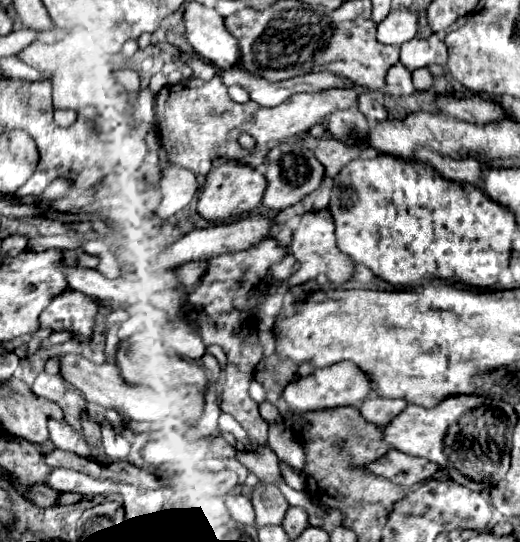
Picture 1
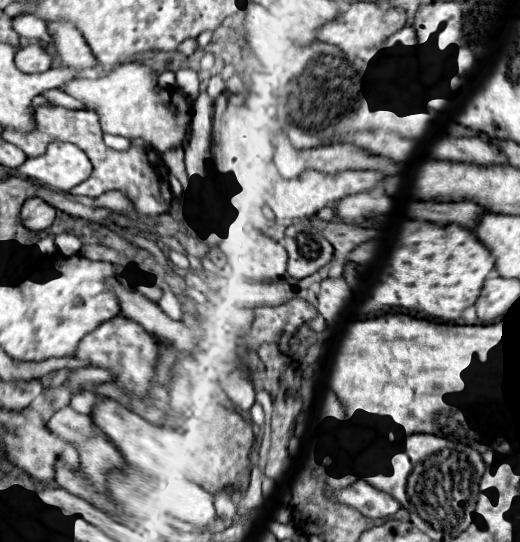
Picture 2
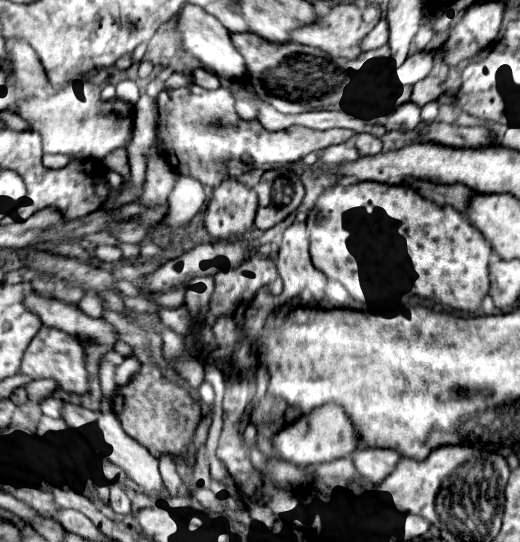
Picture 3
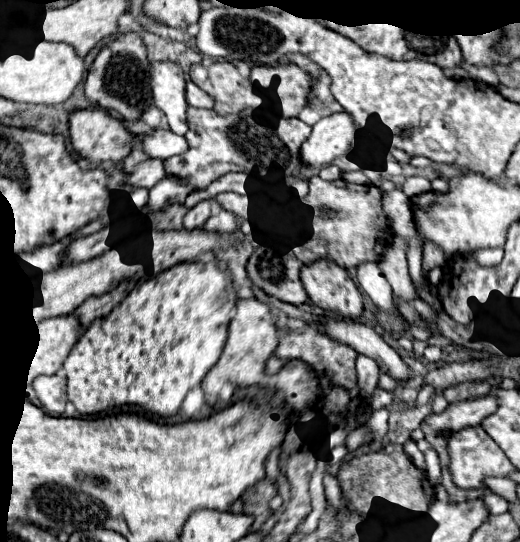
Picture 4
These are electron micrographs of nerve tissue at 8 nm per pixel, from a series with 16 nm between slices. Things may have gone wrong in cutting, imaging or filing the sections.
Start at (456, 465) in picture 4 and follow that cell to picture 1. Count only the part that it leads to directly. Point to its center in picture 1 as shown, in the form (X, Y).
(70, 311)

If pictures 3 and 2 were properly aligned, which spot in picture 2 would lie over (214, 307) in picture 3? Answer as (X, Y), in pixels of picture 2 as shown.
(257, 334)

